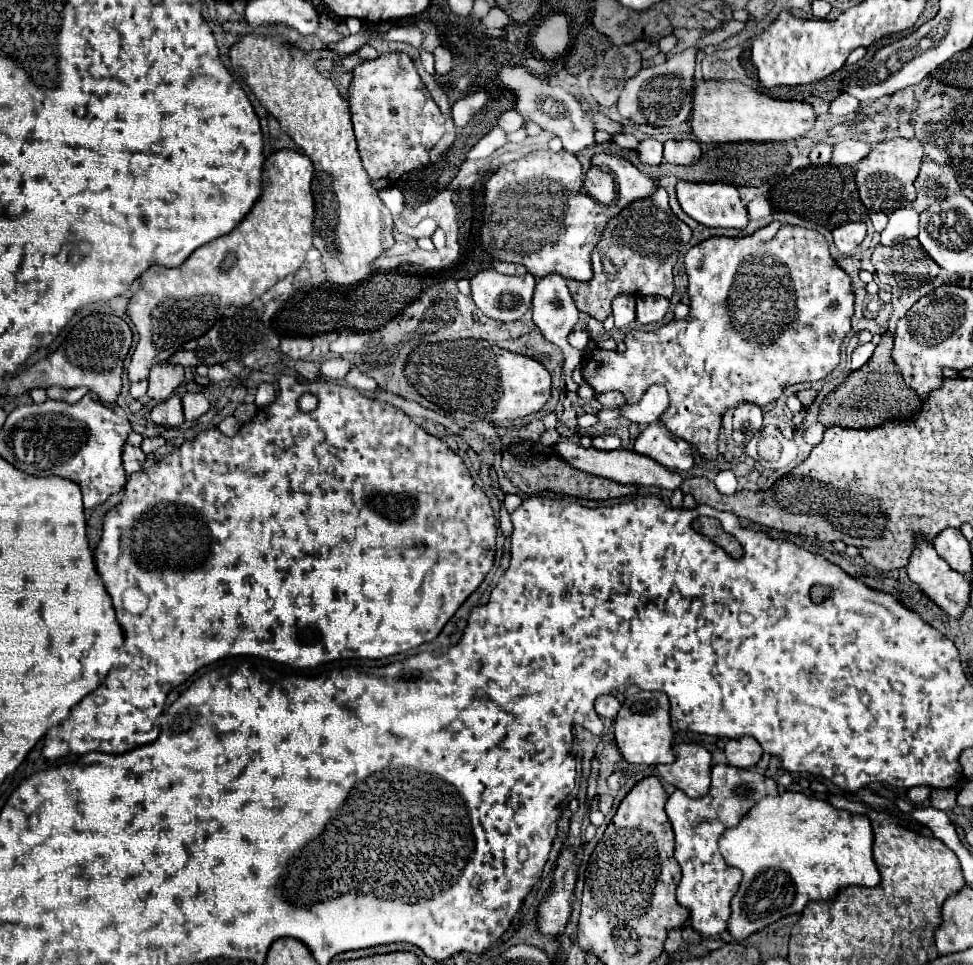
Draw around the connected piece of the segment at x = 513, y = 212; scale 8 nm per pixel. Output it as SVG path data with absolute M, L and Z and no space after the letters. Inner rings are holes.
M536 150L524 158L500 166L486 182L486 210L482 226L482 246L496 260L522 264L532 276L560 272L566 278L592 278L592 248L604 234L604 224L618 216L628 204L648 198L656 192L656 182L644 176L620 156L594 156L610 168L618 182L618 198L612 204L600 204L582 192L584 172L578 158L566 150Z

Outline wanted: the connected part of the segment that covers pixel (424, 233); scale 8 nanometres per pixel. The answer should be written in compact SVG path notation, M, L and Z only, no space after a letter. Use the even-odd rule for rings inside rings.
M422 220L418 226L411 228L410 235L418 239L421 237L431 237L437 228L434 220Z

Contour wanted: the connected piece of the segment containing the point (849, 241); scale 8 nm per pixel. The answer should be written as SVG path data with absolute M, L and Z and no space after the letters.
M850 222L844 226L838 226L834 232L834 244L842 254L850 254L866 236L866 224L864 222Z

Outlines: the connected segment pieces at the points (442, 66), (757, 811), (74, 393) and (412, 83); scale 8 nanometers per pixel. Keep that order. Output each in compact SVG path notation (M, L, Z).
M439 46L433 51L435 57L435 71L439 74L447 74L453 65L451 51L445 46Z
M786 790L780 796L762 798L736 828L728 828L720 836L720 852L730 866L744 872L742 884L732 898L732 918L728 930L736 940L748 938L756 930L790 914L800 914L812 900L832 900L848 886L878 886L880 872L872 858L872 824L868 816L842 812L832 804L810 798L802 792Z
M52 386L46 390L48 398L58 400L58 402L78 402L82 396L86 396L90 390L88 388L72 388L72 390L64 390L58 386Z
M390 52L356 66L348 104L358 152L376 190L390 188L402 174L428 166L428 152L444 134L444 116L406 54Z

